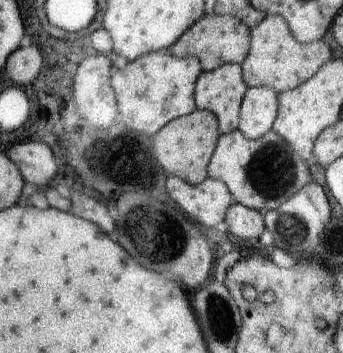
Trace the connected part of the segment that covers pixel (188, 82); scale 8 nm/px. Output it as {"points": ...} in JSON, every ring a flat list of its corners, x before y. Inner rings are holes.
{"points":[[167,49,144,54,129,61,125,68,114,69,111,85,121,120,128,129,136,130,140,134,158,134,171,120,186,116,197,109,194,89,202,71,198,58,176,58]]}

